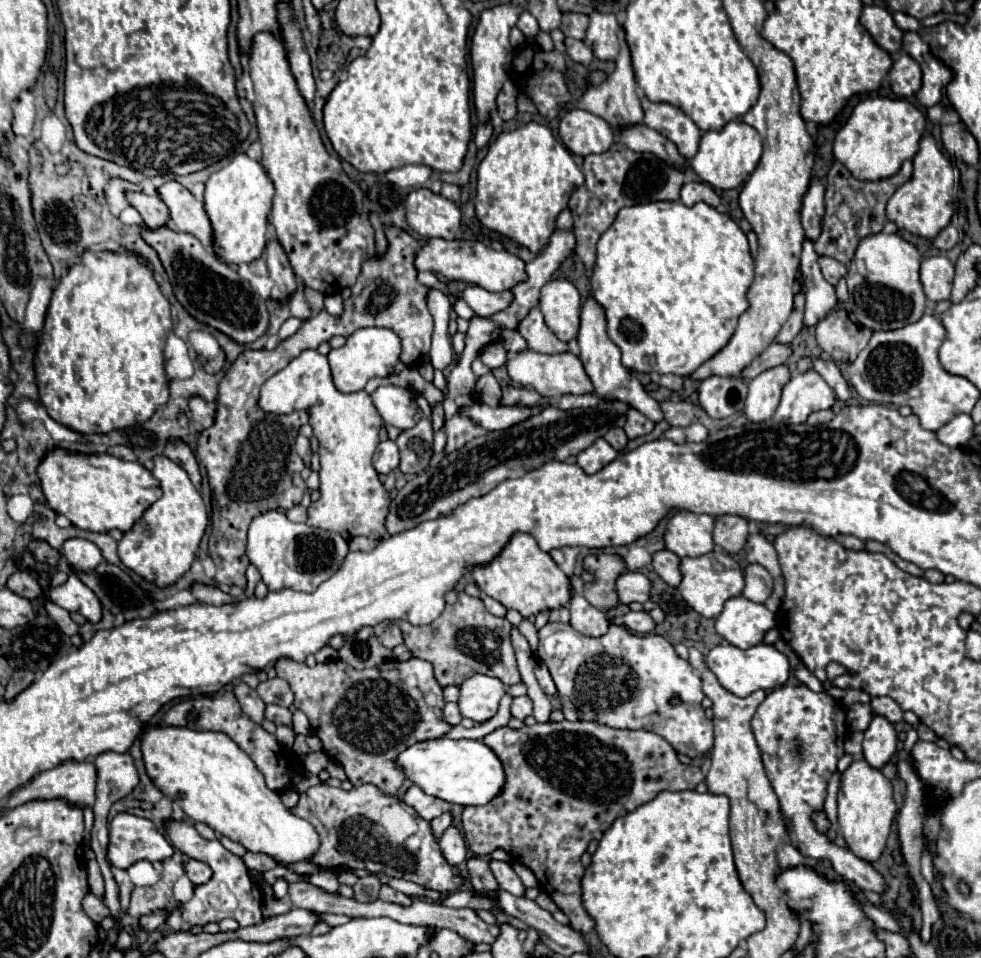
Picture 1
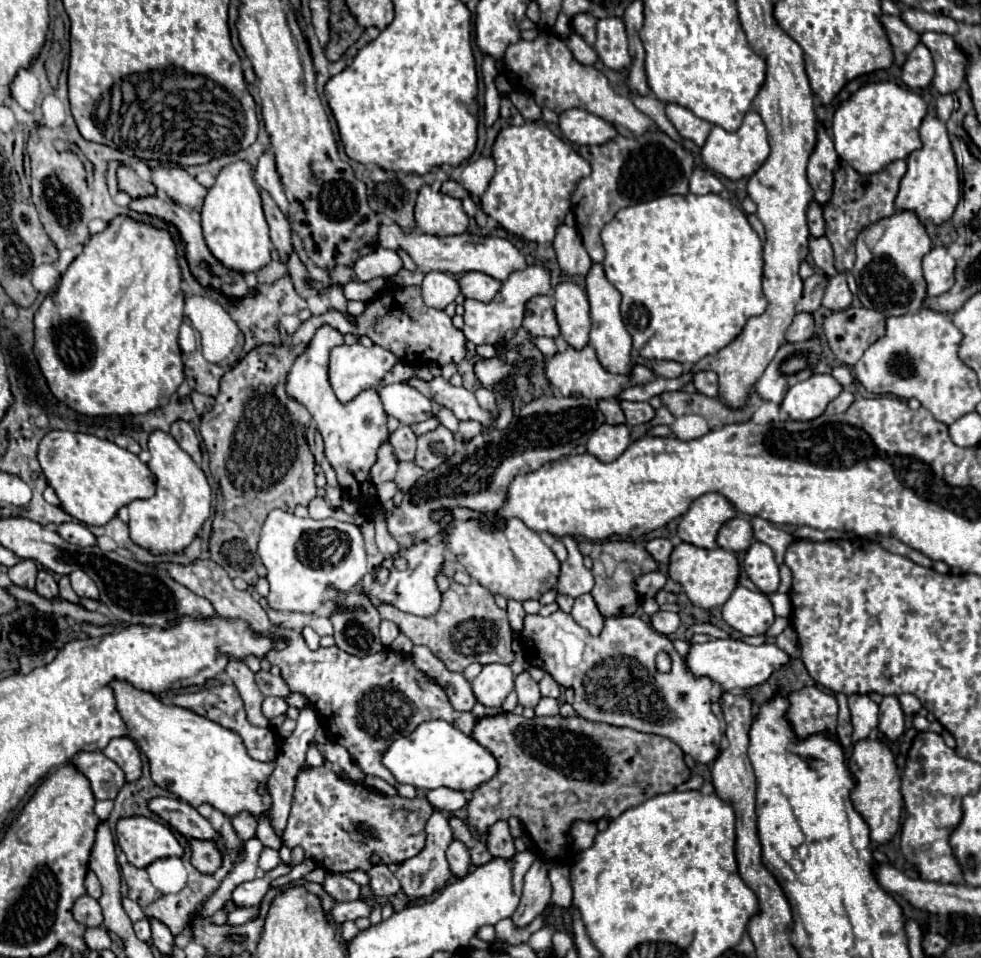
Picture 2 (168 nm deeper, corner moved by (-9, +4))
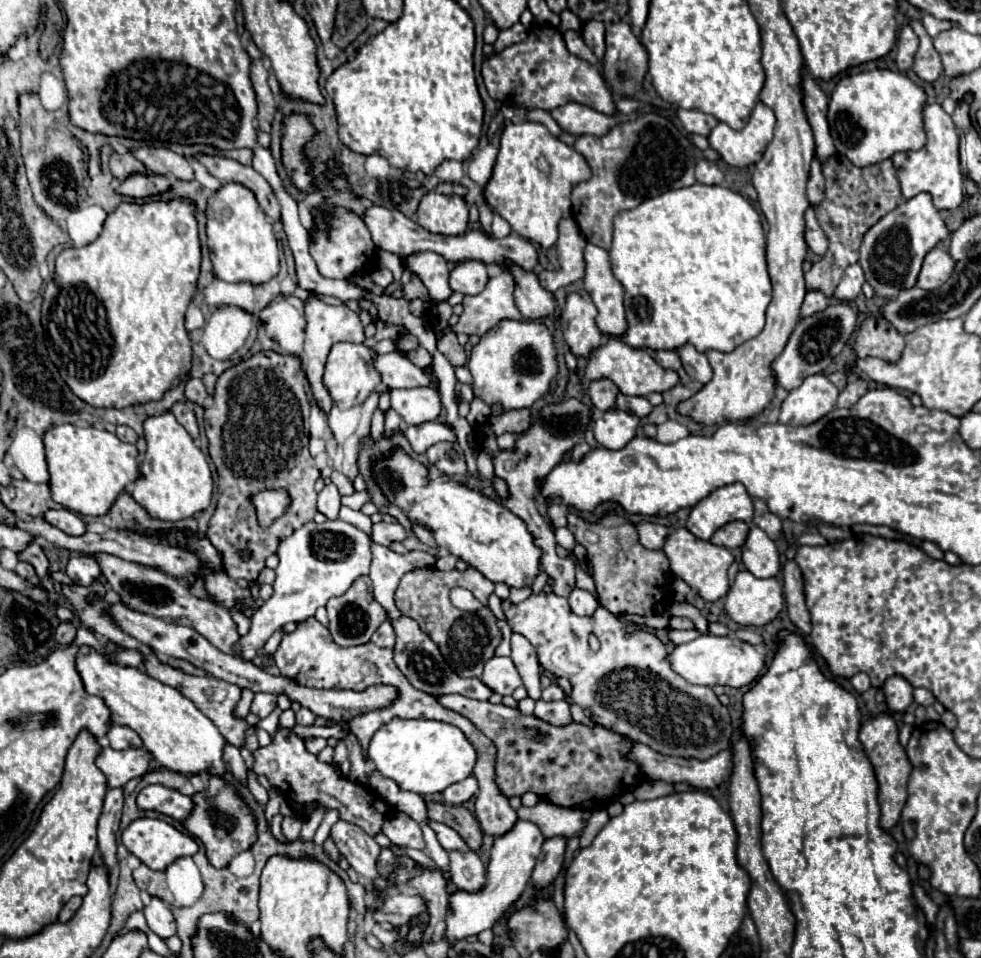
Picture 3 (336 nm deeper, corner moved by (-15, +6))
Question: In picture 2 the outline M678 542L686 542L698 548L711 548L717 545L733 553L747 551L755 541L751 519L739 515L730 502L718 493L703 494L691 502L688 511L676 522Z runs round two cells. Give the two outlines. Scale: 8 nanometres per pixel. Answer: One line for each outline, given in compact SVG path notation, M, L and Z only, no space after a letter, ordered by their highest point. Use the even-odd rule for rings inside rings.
M718 493L703 494L700 498L696 498L691 502L688 511L677 520L676 529L678 542L686 542L698 546L698 548L705 548L711 550L717 546L716 539L721 526L727 520L739 515L738 512L732 507L730 502Z
M737 515L727 520L721 526L716 539L720 548L733 553L747 551L754 541L751 519L745 515Z

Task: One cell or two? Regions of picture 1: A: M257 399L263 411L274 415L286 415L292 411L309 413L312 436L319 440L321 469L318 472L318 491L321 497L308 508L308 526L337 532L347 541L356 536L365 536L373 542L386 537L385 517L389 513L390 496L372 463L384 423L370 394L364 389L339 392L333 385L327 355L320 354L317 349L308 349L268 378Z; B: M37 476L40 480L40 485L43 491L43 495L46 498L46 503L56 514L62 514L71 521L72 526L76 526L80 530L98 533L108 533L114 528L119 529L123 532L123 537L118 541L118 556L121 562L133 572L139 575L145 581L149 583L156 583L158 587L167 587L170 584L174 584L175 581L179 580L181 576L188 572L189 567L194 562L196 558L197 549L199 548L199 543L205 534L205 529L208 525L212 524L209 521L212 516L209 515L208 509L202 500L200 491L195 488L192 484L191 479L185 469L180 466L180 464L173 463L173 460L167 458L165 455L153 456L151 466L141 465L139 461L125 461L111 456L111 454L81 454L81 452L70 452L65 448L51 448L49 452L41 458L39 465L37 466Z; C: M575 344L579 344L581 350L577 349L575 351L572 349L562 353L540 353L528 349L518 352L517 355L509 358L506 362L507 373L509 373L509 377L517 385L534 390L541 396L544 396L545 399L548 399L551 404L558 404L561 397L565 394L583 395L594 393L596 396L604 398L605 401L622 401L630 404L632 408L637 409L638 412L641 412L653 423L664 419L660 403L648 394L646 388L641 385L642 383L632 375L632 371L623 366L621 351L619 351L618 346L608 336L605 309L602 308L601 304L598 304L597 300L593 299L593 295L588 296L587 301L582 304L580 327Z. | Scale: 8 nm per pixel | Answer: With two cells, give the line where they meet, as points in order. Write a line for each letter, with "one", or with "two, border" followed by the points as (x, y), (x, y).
A: one
B: two, border (150, 468), (149, 471), (157, 481), (161, 495), (124, 533)
C: two, border (577, 351), (584, 371), (593, 385), (594, 392)

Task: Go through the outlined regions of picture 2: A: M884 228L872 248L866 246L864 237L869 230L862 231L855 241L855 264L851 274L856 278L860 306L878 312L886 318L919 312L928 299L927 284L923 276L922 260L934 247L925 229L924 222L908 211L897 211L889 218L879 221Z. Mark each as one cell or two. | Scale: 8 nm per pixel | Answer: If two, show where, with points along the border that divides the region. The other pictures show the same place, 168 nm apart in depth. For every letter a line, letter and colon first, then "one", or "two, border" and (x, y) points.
A: one

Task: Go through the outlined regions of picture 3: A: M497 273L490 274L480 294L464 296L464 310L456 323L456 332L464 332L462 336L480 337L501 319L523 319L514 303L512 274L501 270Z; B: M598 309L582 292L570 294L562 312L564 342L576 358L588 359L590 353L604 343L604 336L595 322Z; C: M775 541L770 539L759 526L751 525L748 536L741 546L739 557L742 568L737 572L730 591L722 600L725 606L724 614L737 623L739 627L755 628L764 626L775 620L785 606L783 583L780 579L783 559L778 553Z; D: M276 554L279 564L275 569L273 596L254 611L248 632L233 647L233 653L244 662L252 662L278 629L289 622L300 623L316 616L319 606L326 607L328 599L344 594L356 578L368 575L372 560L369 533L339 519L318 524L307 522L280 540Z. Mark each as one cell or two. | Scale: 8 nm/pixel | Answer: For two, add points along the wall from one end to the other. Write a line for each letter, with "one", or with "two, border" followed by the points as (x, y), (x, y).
A: one
B: one
C: two, border (742, 568), (746, 568), (758, 577), (779, 577)
D: one

